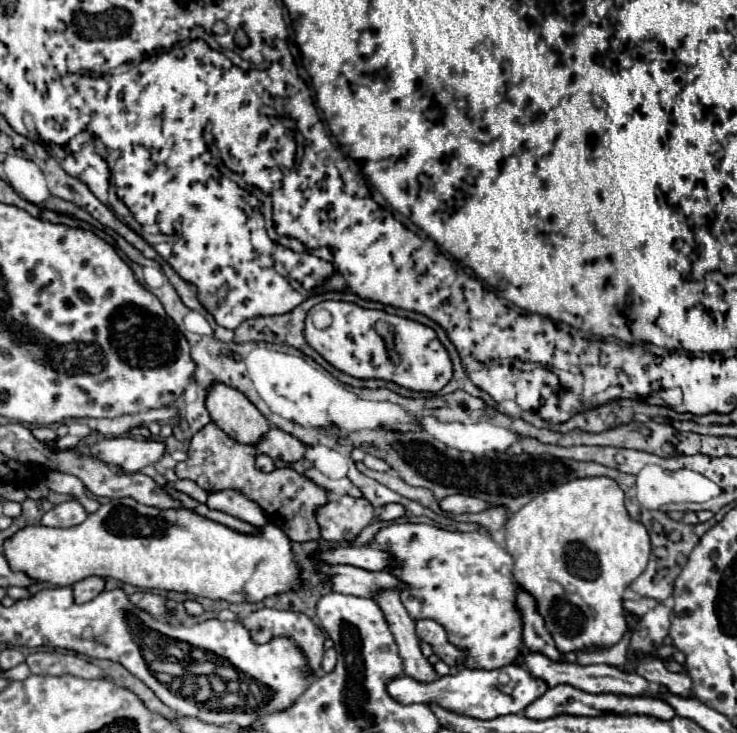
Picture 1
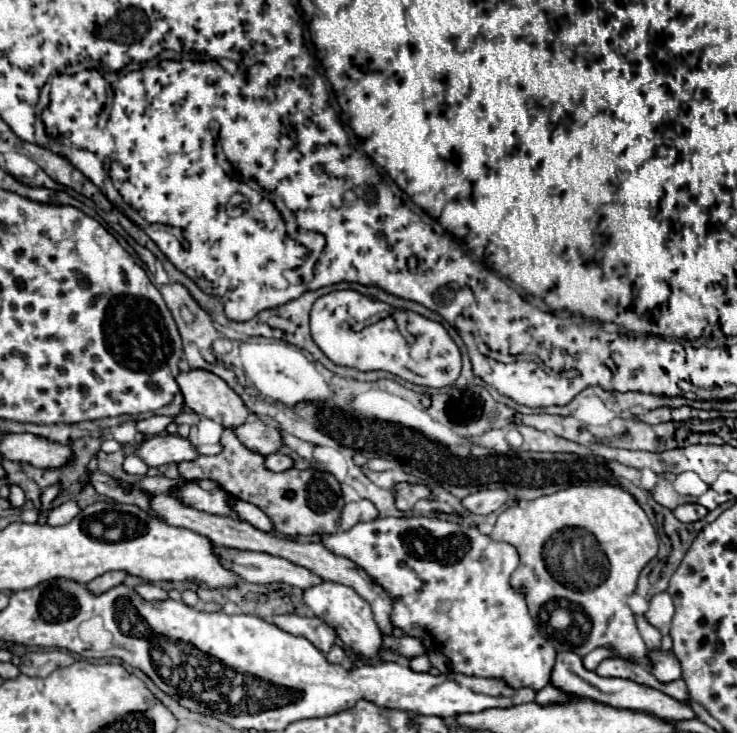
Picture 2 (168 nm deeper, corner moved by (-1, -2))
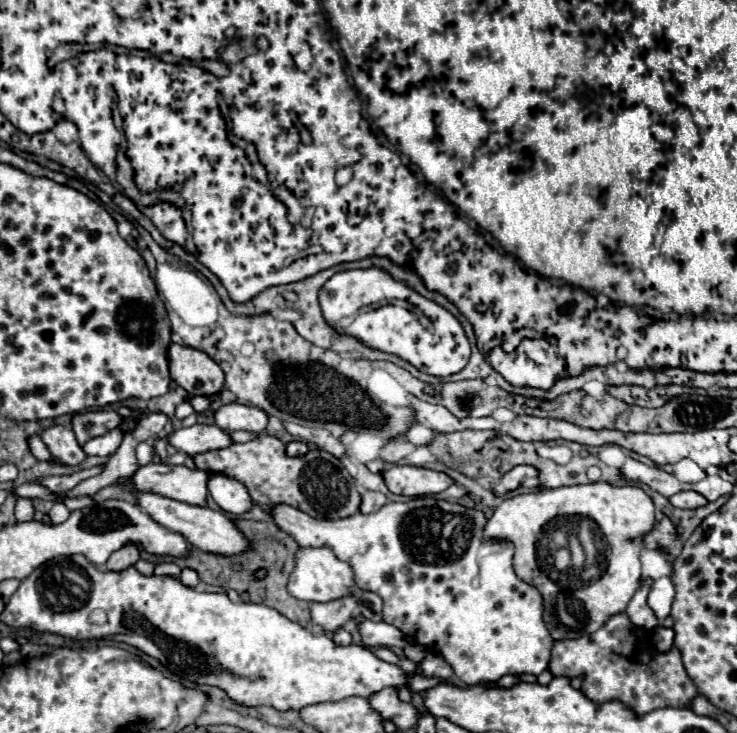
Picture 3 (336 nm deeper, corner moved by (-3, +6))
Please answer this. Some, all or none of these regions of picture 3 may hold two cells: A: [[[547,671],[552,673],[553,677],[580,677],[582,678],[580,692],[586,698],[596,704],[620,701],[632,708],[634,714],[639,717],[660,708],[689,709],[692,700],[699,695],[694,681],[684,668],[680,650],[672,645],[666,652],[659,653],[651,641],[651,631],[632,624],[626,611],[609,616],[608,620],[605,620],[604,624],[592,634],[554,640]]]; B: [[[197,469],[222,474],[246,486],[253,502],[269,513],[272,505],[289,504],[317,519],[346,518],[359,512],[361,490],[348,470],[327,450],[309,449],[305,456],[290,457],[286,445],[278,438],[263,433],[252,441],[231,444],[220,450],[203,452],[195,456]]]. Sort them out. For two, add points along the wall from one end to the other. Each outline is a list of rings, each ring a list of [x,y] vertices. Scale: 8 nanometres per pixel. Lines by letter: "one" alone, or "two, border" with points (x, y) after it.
A: one
B: one

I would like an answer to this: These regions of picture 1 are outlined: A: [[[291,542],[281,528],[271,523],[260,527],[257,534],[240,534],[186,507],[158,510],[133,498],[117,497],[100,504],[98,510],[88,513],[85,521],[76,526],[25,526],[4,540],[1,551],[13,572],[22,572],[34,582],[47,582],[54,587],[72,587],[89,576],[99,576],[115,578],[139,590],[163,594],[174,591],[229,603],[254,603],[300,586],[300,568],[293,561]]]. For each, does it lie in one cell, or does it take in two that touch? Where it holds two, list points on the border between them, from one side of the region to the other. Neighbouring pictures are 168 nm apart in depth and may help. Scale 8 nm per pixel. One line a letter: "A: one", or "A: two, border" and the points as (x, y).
A: one

